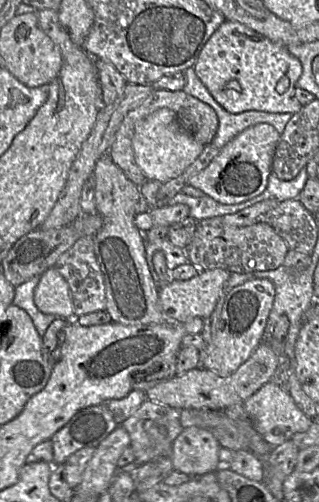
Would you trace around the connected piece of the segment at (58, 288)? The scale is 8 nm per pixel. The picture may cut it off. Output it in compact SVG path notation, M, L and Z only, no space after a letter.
M54 266L40 276L34 303L42 313L57 318L72 319L75 315L69 285Z

